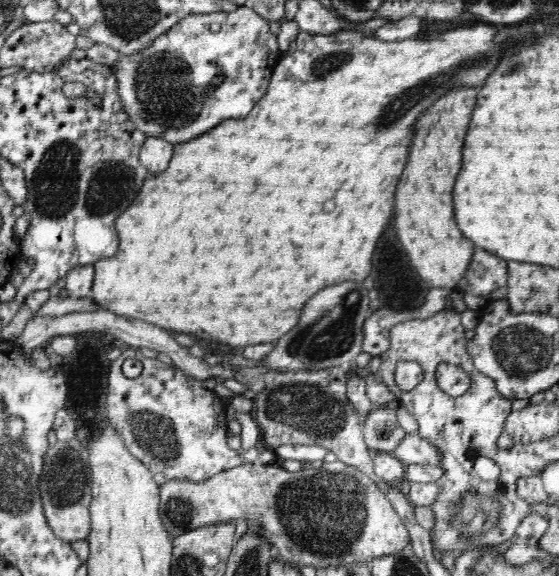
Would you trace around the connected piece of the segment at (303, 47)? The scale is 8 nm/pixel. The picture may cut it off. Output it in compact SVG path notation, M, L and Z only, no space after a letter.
M490 24L458 27L444 33L419 33L400 42L384 42L374 38L369 32L344 27L330 35L313 35L308 31L299 31L295 40L296 51L291 55L283 56L274 67L266 96L258 100L258 104L246 118L224 120L216 128L204 132L194 140L176 143L173 146L174 156L170 160L168 170L146 178L140 192L132 201L132 206L125 208L124 212L116 218L115 228L120 239L120 248L116 256L102 258L93 266L94 282L90 298L97 306L114 314L138 318L166 330L208 340L212 347L242 350L248 344L278 340L296 324L296 322L288 322L286 310L300 310L310 296L314 296L316 292L320 292L330 284L338 284L344 280L364 280L370 274L374 246L390 220L390 212L394 206L394 190L404 170L404 164L408 160L412 124L416 122L420 112L426 110L444 92L458 86L482 86L486 76L492 72L492 68L496 68L500 60L502 44L506 42L506 36L511 34L510 32L518 33L520 36L534 36L532 32L524 33L523 25L512 31L512 28L501 29L499 26Z

